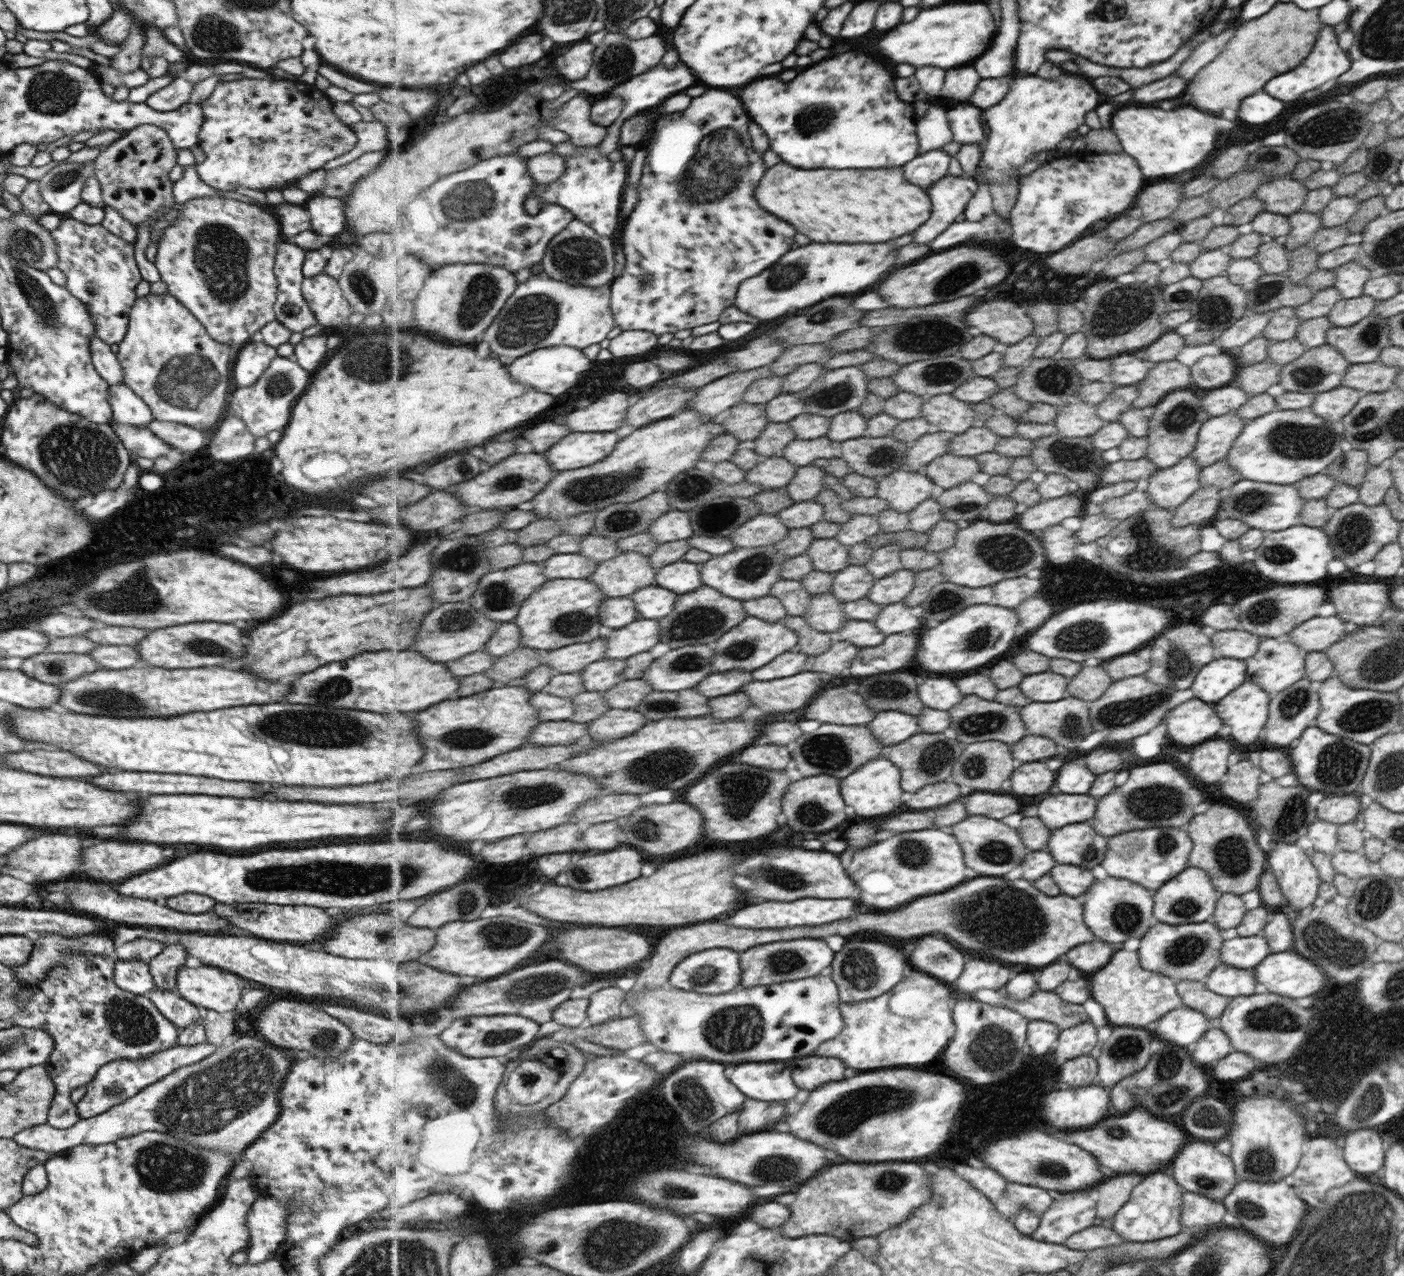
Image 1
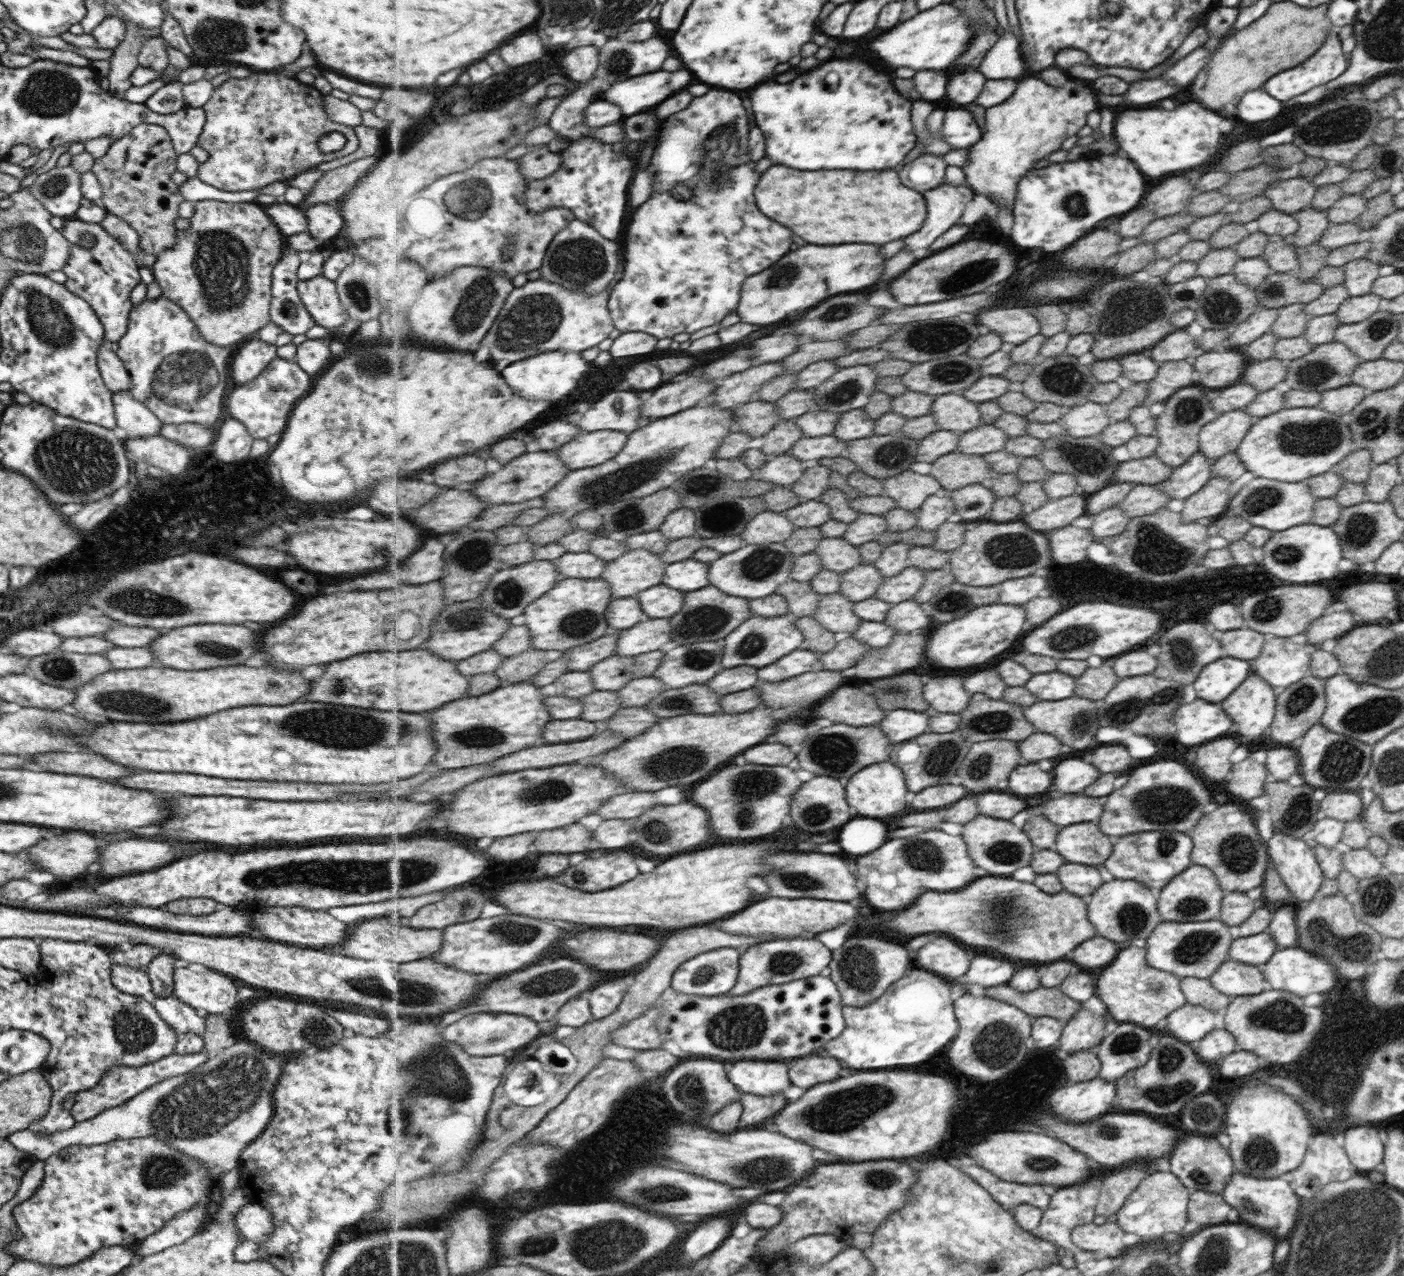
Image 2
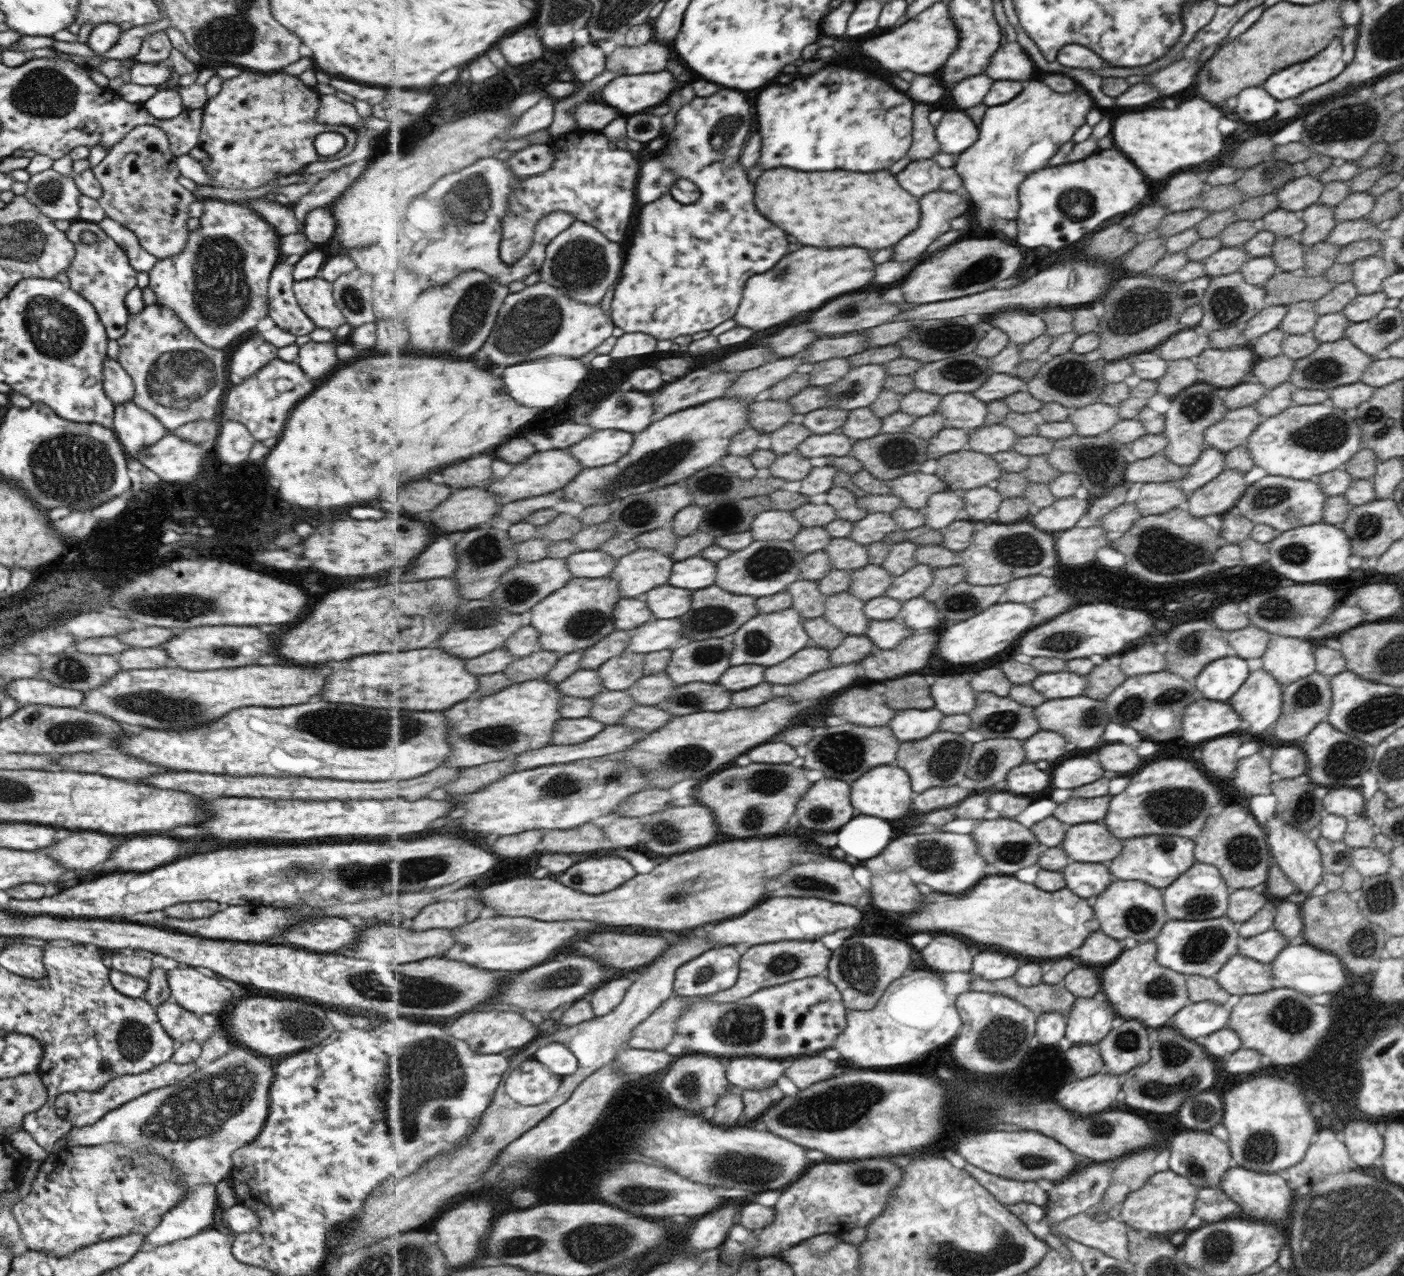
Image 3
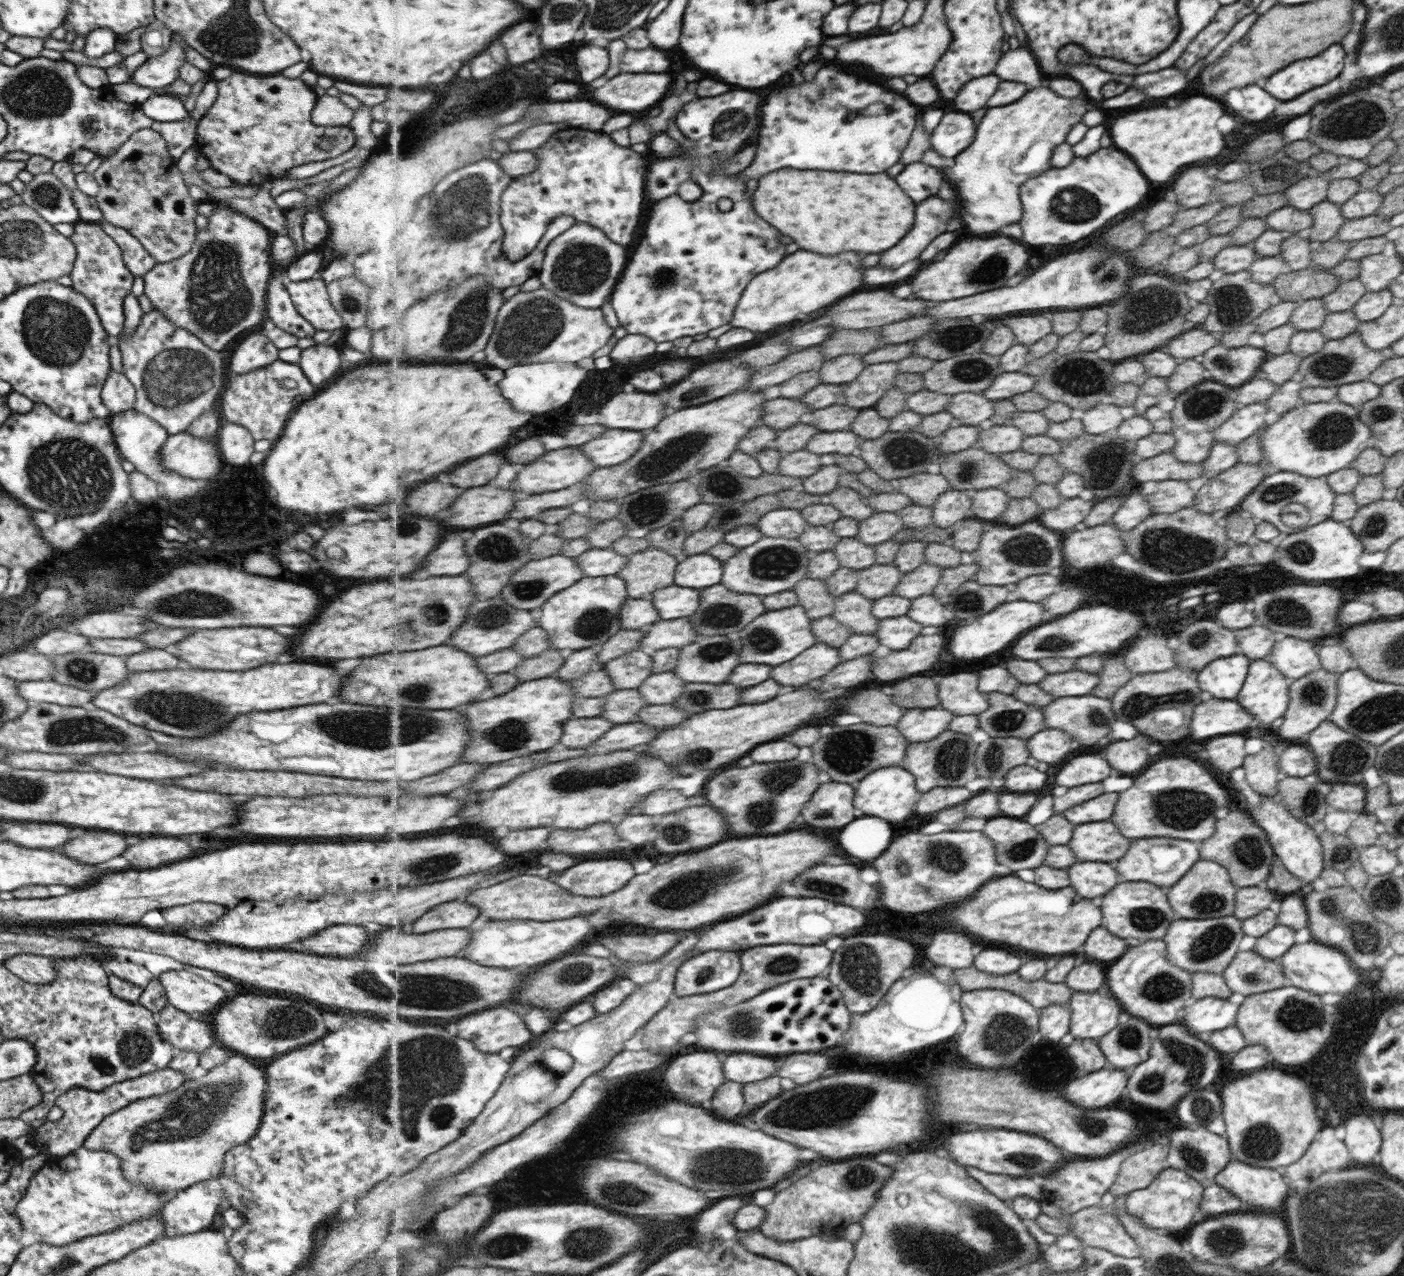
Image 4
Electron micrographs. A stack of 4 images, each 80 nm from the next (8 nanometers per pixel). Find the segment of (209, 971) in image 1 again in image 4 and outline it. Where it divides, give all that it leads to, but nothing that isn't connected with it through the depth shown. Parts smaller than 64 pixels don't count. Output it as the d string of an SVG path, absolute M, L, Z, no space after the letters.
M183 969L162 972L157 980L165 990L167 1004L195 1017L219 1008L226 1000L219 986Z

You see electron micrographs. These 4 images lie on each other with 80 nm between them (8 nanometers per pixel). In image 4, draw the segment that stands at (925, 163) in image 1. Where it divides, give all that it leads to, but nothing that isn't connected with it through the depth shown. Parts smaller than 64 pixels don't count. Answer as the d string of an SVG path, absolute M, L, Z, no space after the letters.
M923 161L906 165L907 168L897 176L899 186L915 198L915 202L923 202L927 196L939 194L943 180L947 178L941 173L940 168L928 166Z

